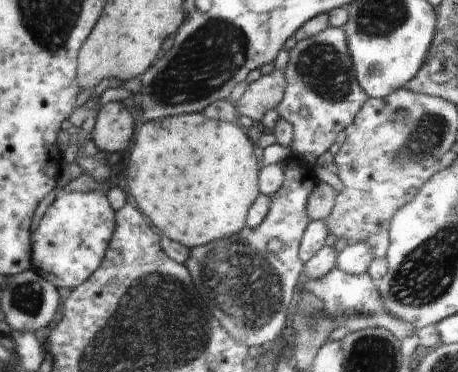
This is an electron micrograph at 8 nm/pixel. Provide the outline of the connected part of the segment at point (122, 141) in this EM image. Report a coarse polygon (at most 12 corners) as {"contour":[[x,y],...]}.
{"contour":[[121,101],[97,110],[89,136],[103,154],[124,152],[135,132]]}

